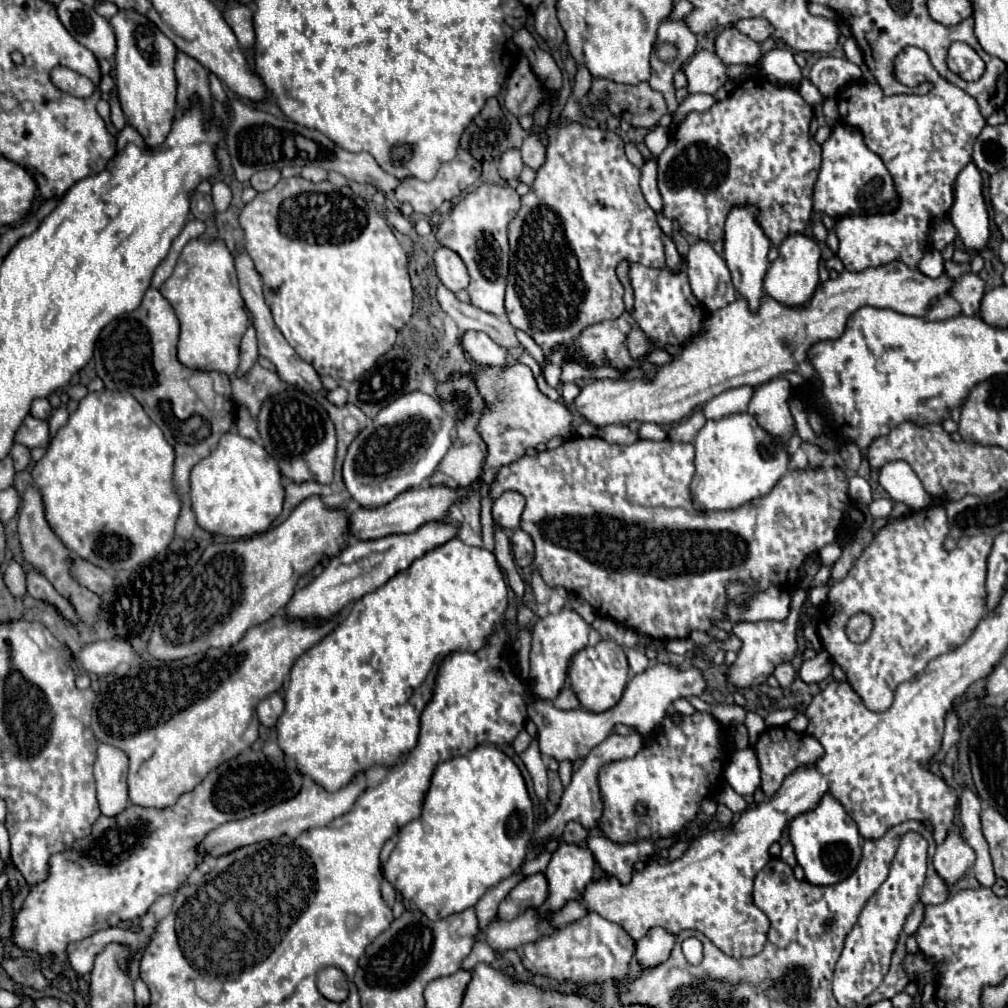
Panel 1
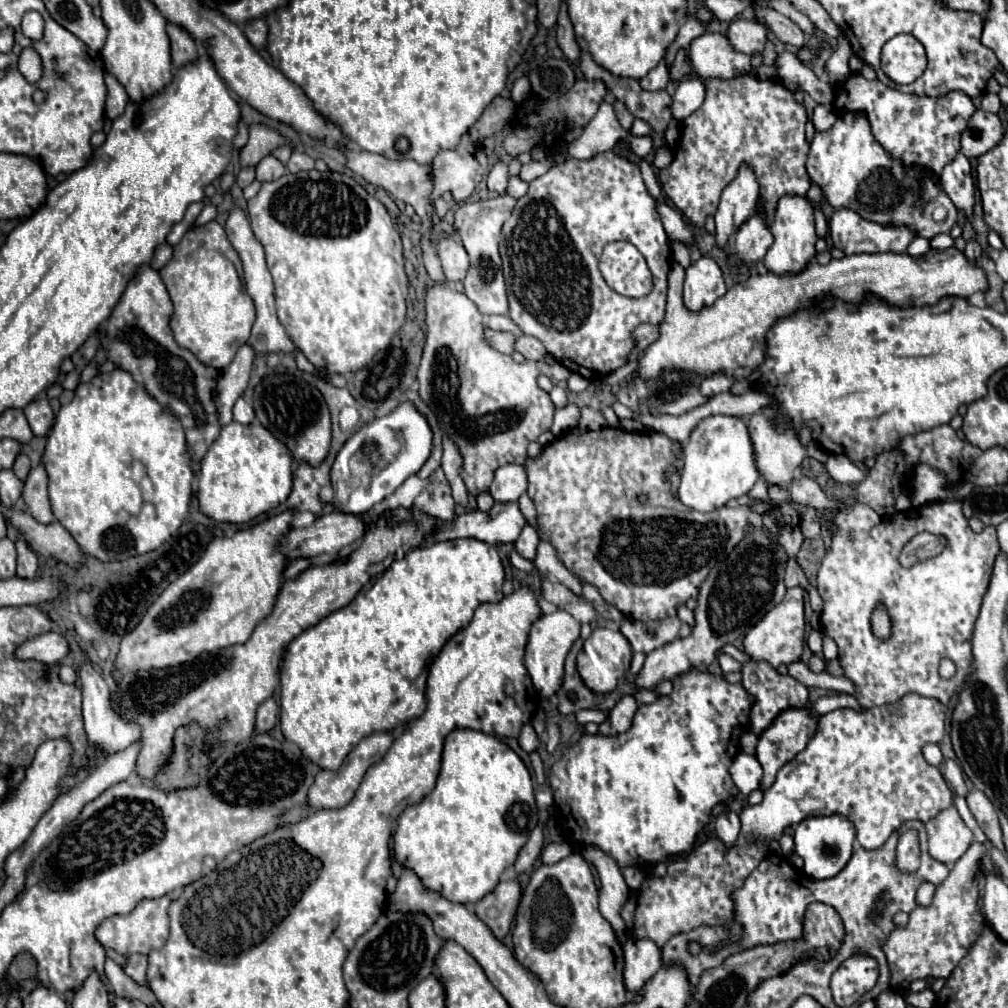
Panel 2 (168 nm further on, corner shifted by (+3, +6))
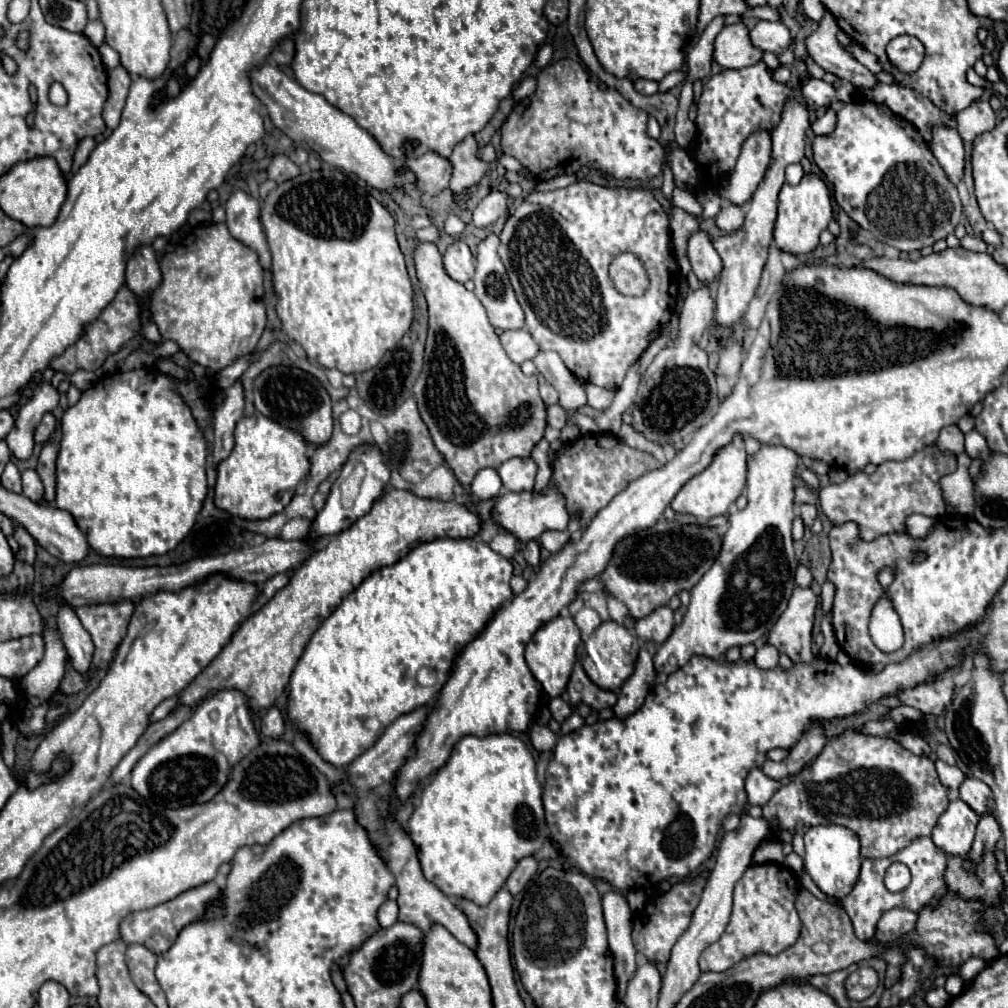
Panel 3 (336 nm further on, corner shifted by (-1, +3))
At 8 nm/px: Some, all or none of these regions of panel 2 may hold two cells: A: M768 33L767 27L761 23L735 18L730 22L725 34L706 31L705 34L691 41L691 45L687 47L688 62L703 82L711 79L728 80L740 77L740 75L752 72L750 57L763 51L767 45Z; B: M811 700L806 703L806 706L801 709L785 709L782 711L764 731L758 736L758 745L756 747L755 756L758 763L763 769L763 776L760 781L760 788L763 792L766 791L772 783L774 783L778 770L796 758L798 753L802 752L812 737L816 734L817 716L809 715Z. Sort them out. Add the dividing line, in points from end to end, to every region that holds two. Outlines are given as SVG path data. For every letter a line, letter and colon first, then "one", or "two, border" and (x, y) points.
A: two, border (725, 33), (727, 41), (735, 50), (750, 56)
B: one

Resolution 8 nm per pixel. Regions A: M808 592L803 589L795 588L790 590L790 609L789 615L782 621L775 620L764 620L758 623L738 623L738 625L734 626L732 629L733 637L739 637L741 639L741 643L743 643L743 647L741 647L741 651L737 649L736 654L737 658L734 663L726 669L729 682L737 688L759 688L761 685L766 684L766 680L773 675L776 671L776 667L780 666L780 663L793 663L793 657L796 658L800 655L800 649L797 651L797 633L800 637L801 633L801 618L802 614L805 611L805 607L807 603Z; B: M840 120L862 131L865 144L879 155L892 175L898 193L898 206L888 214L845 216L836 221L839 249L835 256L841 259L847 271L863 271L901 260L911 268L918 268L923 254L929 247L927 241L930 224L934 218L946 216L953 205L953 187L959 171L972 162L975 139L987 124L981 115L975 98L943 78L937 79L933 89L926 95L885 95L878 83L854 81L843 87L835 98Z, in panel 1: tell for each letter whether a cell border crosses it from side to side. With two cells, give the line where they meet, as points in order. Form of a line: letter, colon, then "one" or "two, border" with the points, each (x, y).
A: one
B: one

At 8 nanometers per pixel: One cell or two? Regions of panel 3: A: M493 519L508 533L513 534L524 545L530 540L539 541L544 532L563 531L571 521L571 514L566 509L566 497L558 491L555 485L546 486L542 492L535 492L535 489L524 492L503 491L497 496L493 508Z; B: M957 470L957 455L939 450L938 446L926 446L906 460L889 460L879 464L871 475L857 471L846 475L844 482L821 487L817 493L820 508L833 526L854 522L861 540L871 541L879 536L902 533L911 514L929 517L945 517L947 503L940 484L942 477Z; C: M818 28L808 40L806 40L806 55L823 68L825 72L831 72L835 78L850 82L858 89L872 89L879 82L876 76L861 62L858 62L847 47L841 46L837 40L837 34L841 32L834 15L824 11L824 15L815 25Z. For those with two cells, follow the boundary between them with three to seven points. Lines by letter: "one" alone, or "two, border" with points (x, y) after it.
A: one
B: one
C: one

